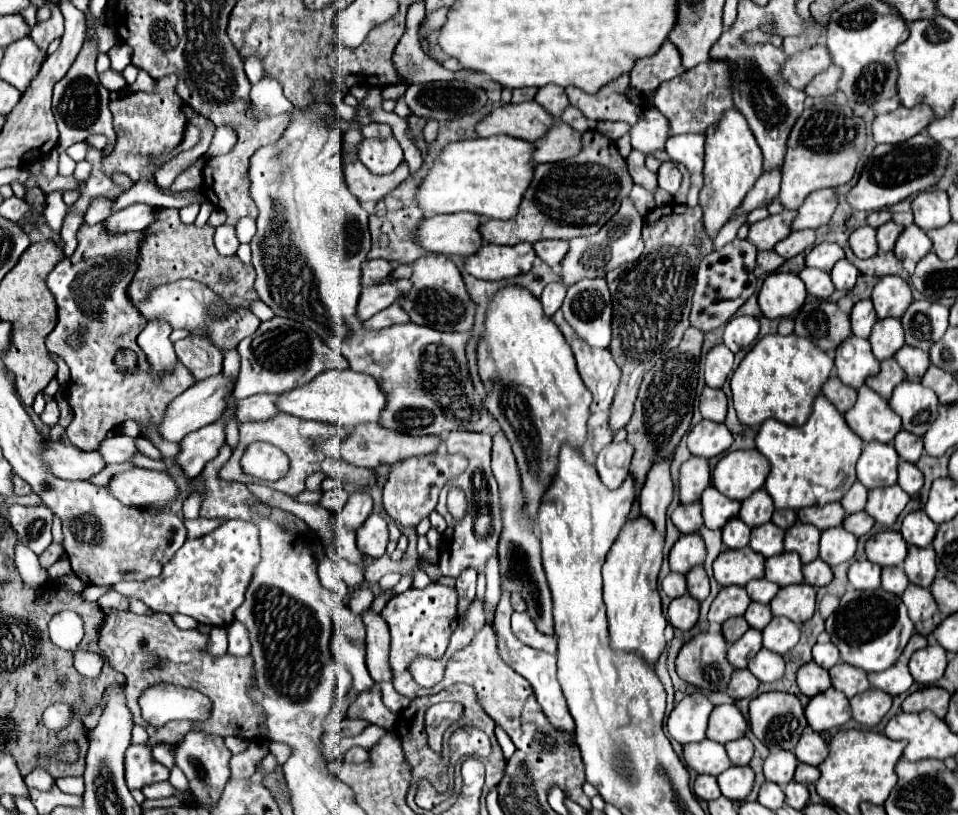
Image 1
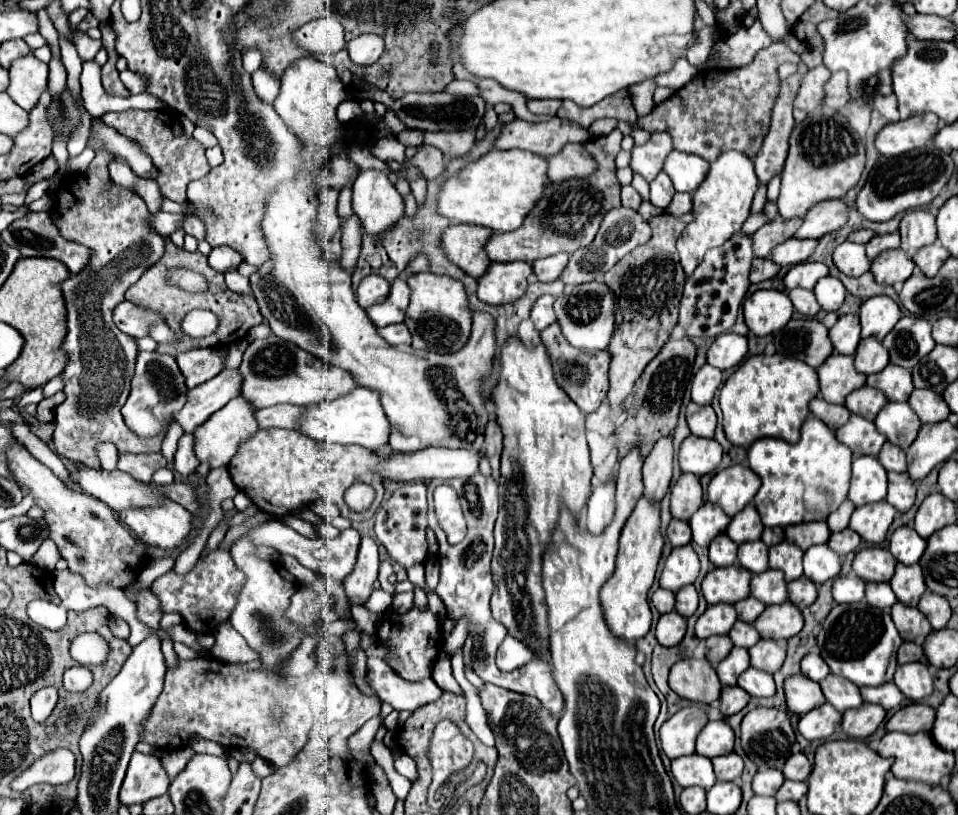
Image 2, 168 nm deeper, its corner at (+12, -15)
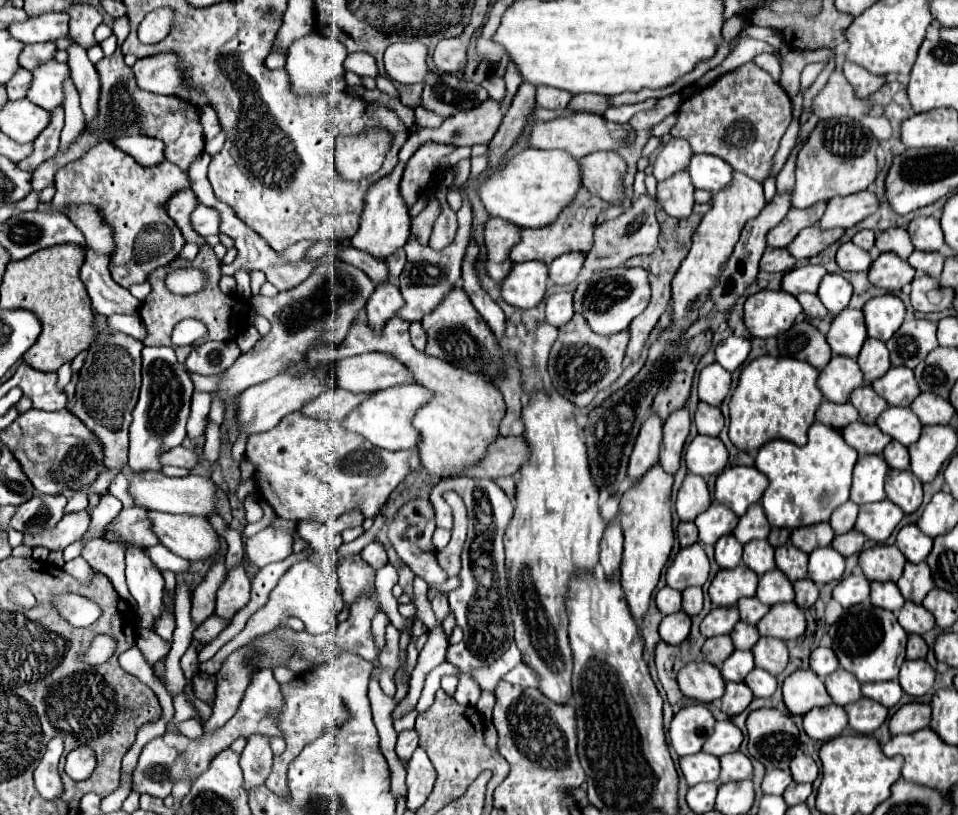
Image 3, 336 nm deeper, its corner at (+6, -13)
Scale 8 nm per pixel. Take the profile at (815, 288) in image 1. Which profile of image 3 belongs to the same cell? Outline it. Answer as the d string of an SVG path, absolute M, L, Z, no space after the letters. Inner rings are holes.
M804 292L804 294L798 296L798 302L802 304L804 314L810 316L810 318L824 318L824 316L828 314L828 310L824 308L824 304L820 302L820 298L818 298L816 294L808 294L808 292Z

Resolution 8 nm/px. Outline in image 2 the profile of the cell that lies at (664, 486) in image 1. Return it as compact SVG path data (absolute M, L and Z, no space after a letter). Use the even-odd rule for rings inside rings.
M672 436L658 440L650 456L644 460L644 498L660 504L666 496L672 480Z

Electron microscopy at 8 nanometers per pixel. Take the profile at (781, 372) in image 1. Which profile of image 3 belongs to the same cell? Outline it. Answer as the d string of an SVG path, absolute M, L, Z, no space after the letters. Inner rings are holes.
M760 356L752 360L740 374L740 382L730 398L730 426L732 444L750 456L770 440L788 440L796 446L806 444L806 432L814 424L814 414L822 402L822 392L816 386L818 370L808 362L792 358Z

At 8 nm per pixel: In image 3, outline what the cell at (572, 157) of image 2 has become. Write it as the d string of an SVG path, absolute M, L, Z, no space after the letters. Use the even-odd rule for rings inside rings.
M596 152L580 160L584 166L584 188L610 204L624 200L624 174L628 164L618 152Z

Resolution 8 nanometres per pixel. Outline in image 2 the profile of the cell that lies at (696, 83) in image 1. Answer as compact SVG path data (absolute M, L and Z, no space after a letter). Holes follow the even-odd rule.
M776 42L760 50L748 66L730 70L710 68L706 74L698 72L682 90L676 90L668 100L654 106L648 116L638 118L638 126L648 132L668 132L674 150L702 156L708 162L716 160L718 152L730 148L754 158L768 132L774 98L778 96L780 78L776 76L776 68L782 62L796 60L800 62L798 54Z

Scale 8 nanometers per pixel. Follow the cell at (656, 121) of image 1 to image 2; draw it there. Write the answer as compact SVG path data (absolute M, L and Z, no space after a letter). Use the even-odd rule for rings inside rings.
M652 132L650 140L642 146L632 148L630 168L644 176L644 180L652 182L656 174L662 170L662 160L672 152L672 140L666 132Z

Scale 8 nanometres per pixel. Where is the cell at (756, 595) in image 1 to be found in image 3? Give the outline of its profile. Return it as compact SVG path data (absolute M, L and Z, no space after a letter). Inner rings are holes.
M740 598L738 600L738 610L740 610L740 620L748 624L758 624L760 618L770 610L766 604L762 604L758 598Z

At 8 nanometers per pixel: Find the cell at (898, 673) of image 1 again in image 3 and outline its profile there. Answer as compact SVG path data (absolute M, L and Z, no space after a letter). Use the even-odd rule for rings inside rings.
M890 680L890 682L874 682L874 684L862 684L862 694L866 698L872 698L880 704L884 704L886 708L892 708L894 704L898 704L902 690L900 684Z

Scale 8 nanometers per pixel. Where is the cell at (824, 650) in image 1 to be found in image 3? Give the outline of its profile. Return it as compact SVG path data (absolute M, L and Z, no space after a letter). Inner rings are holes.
M818 646L812 656L810 656L810 668L820 676L826 678L828 674L832 674L832 670L838 668L838 658L834 654L832 648L822 648Z

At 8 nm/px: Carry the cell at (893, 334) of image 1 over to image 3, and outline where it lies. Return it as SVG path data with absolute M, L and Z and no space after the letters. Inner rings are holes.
M866 338L856 362L864 374L864 384L872 384L874 380L882 378L890 368L890 356L886 344L876 338Z

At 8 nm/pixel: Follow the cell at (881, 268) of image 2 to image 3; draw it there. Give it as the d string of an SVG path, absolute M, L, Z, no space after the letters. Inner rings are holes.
M886 252L886 254L880 254L872 266L870 266L870 272L868 272L868 280L876 286L876 288L884 288L892 294L900 292L904 284L910 284L912 278L914 278L914 272L906 260L898 258L896 254L892 252Z

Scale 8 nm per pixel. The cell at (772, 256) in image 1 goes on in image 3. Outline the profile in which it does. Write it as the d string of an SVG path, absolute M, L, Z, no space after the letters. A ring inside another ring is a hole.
M768 246L762 260L760 260L760 270L766 272L788 272L796 264L796 258L786 248L772 248Z

